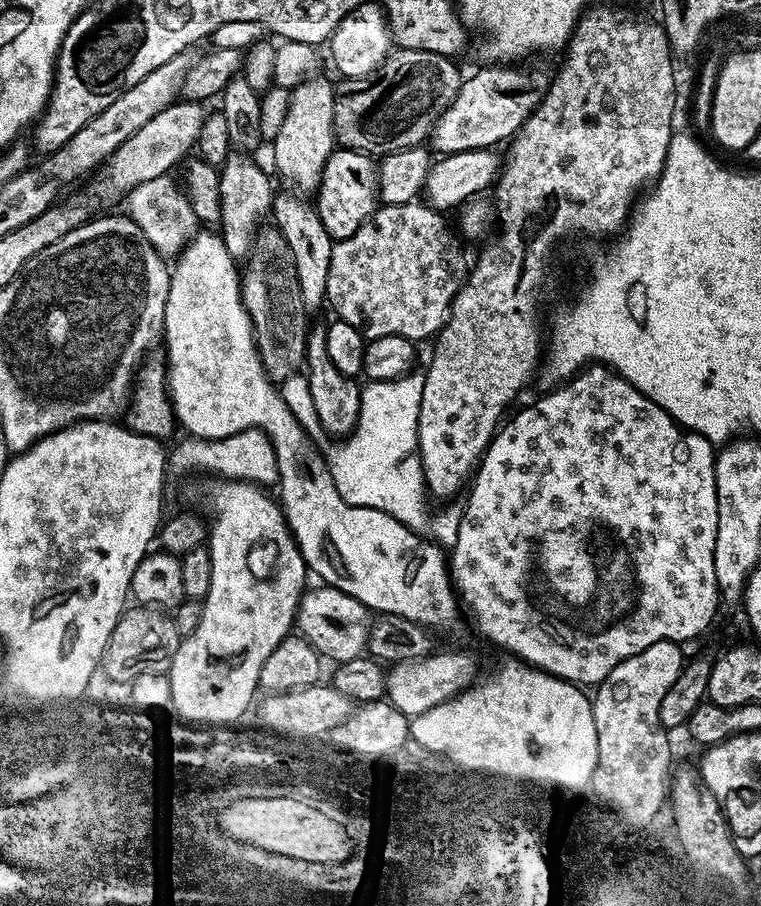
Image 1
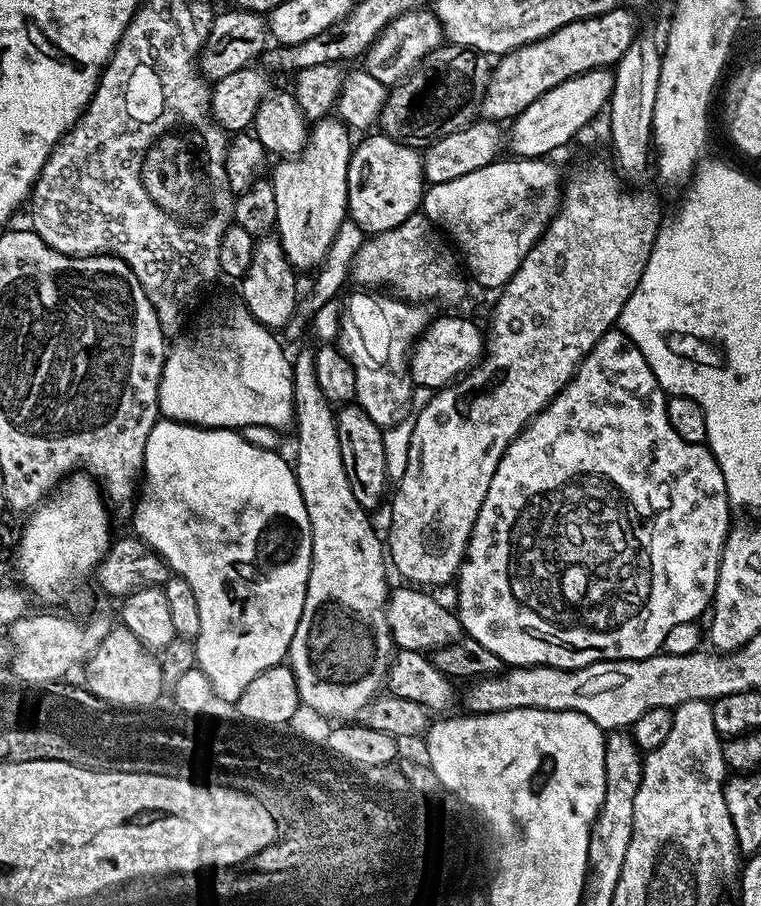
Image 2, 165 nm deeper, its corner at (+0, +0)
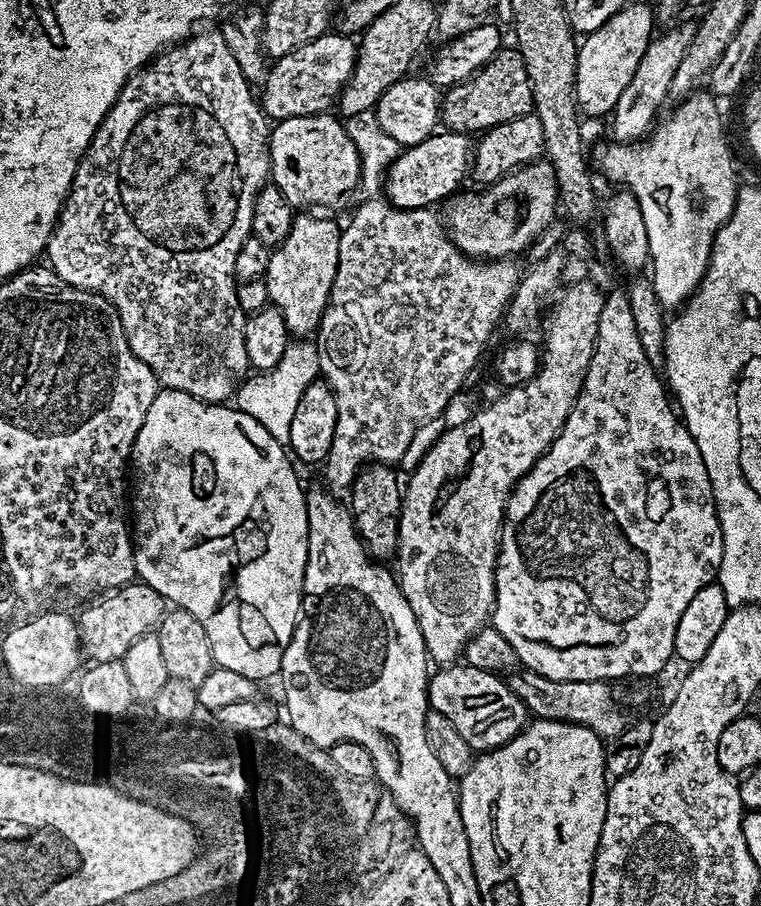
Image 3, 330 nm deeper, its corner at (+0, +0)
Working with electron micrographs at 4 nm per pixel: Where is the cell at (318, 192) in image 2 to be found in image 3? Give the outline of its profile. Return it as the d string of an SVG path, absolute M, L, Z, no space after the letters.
M308 210L301 212L304 212L301 216L300 213L293 215L292 225L284 240L271 249L268 271L262 277L271 307L279 310L289 333L296 338L307 337L319 329L338 270L338 246L342 231L341 225L336 225L328 216L311 216Z

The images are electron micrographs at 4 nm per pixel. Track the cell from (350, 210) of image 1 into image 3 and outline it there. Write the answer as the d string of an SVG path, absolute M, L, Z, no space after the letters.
M444 130L426 137L422 142L405 147L388 165L386 175L383 177L382 192L388 203L393 204L395 208L424 208L435 205L435 200L443 201L453 195L459 189L456 187L463 182L464 176L466 180L466 173L470 168L470 140L469 144L468 140L469 137L465 133Z

